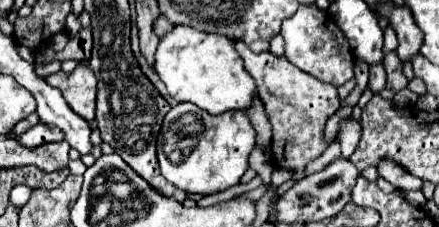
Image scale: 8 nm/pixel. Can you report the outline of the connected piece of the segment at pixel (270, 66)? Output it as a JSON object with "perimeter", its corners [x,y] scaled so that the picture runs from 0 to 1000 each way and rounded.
{"perimeter":[[[549,176],[535,185],[535,211],[549,238],[563,317],[585,361],[590,432],[622,555],[622,714],[626,731],[667,758],[667,793],[677,802],[695,775],[695,731],[727,696],[749,643],[736,590],[745,529],[777,476],[768,379],[736,370],[708,326],[686,317],[663,291],[654,256],[631,256],[617,229],[576,238]]]}

